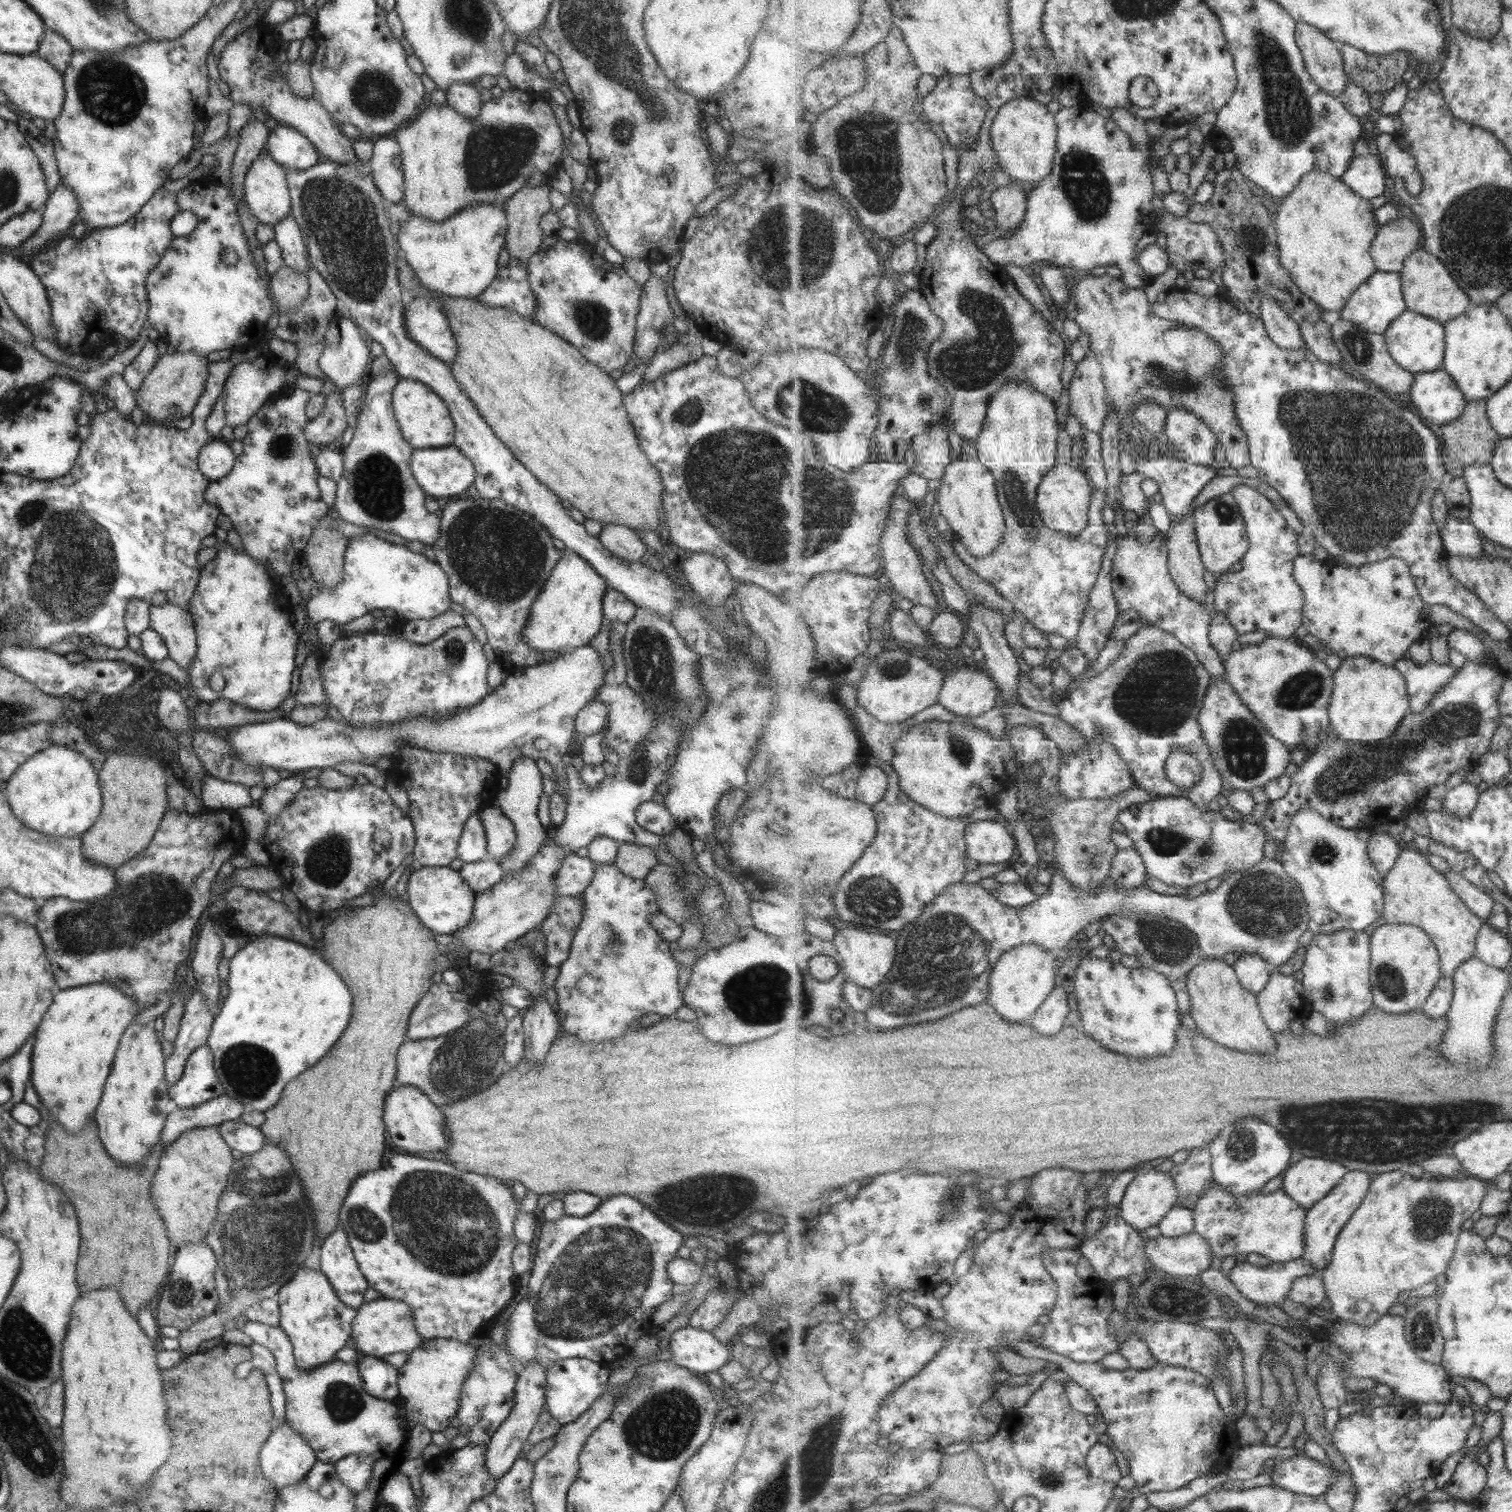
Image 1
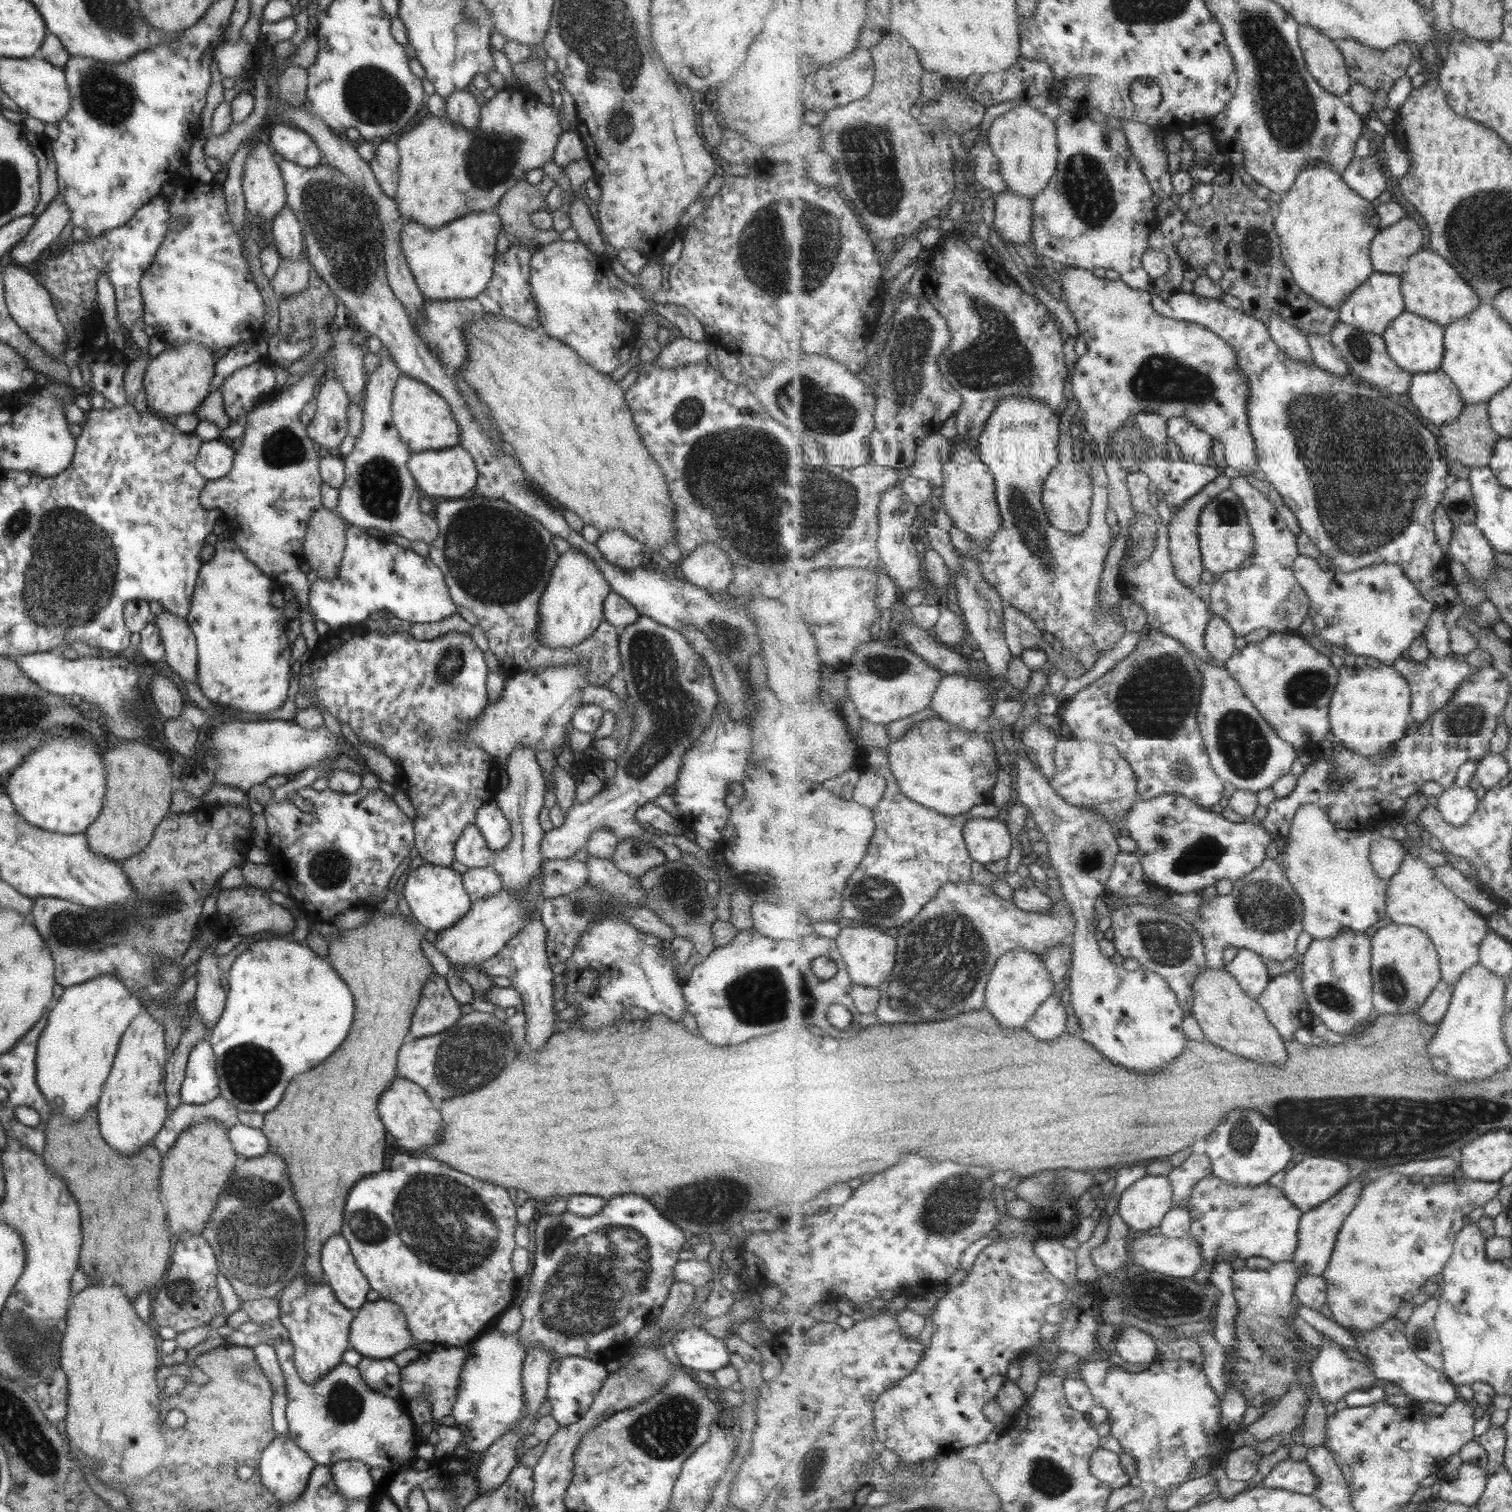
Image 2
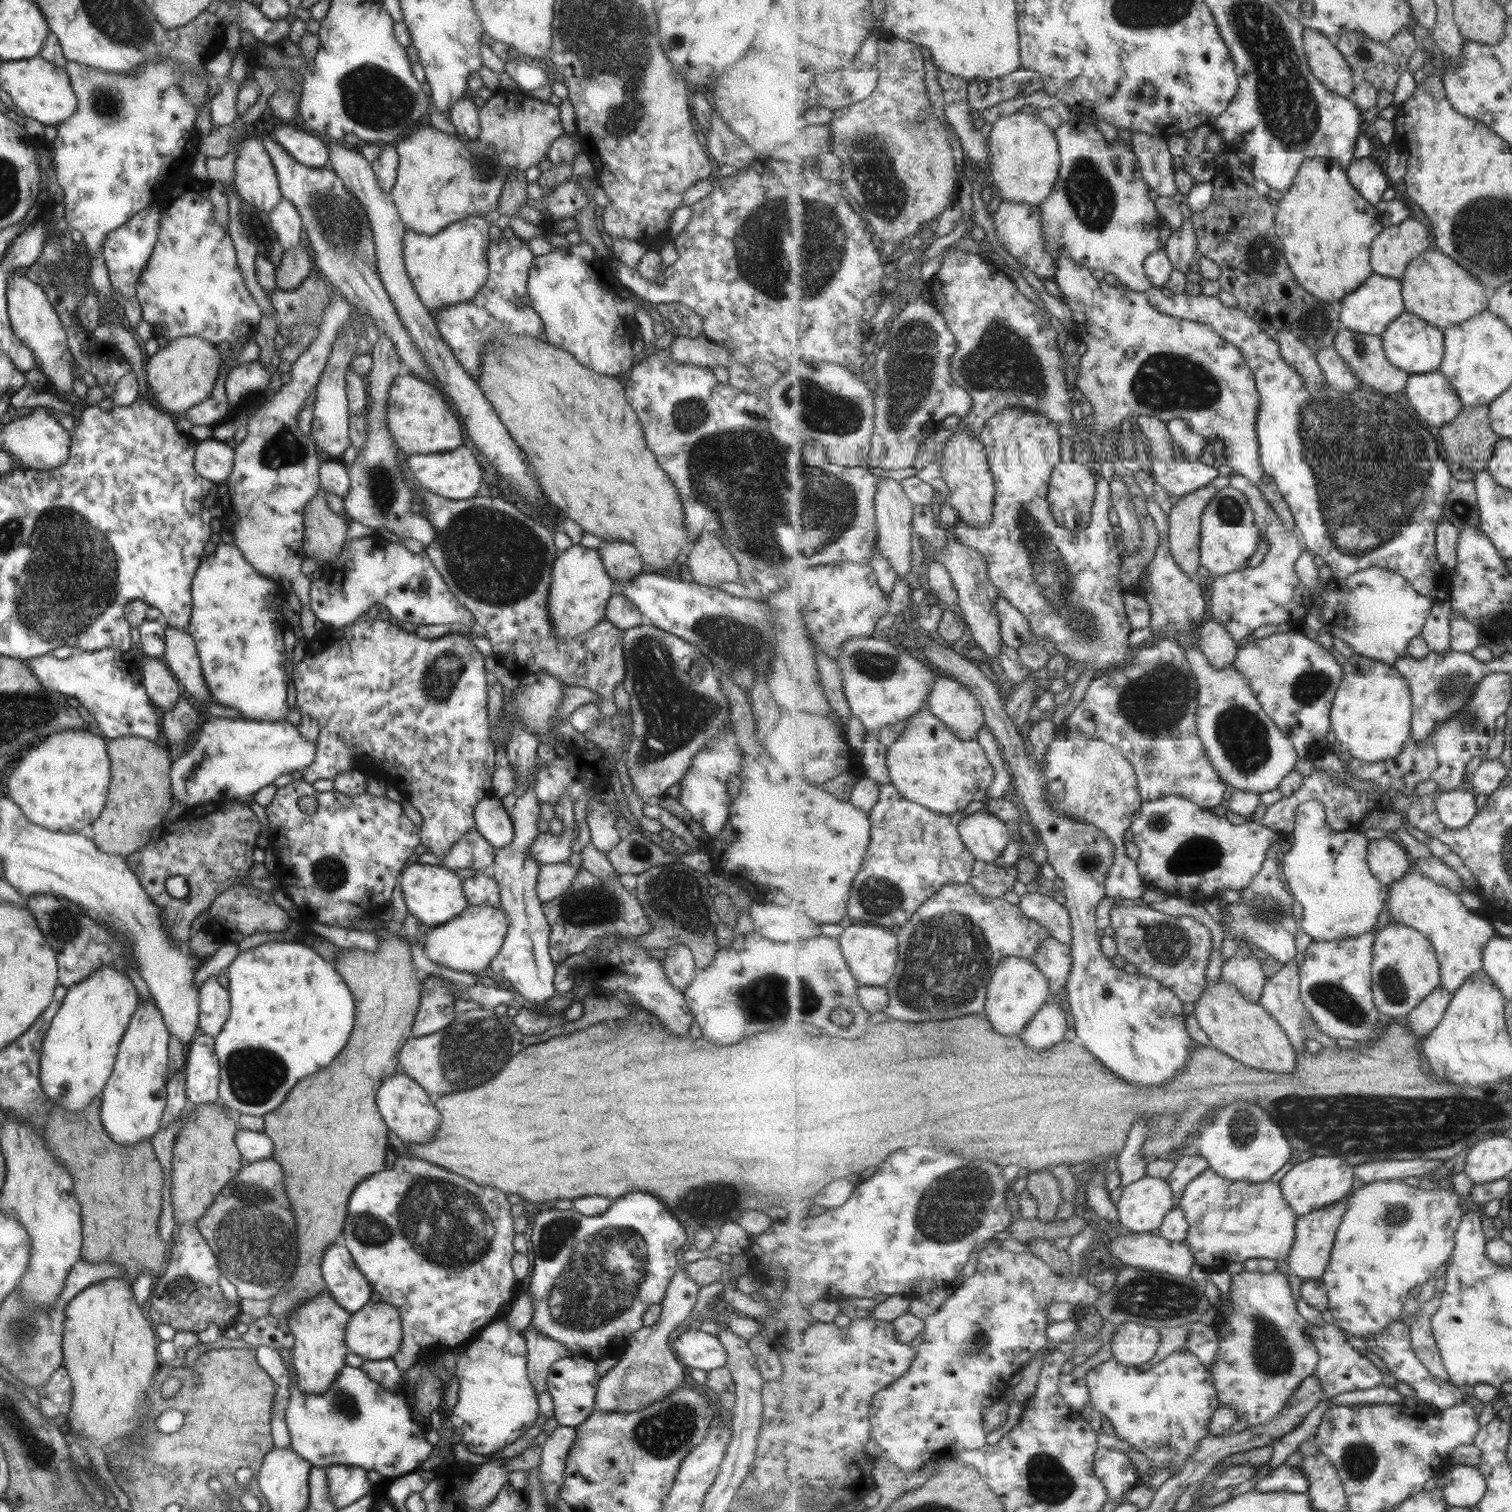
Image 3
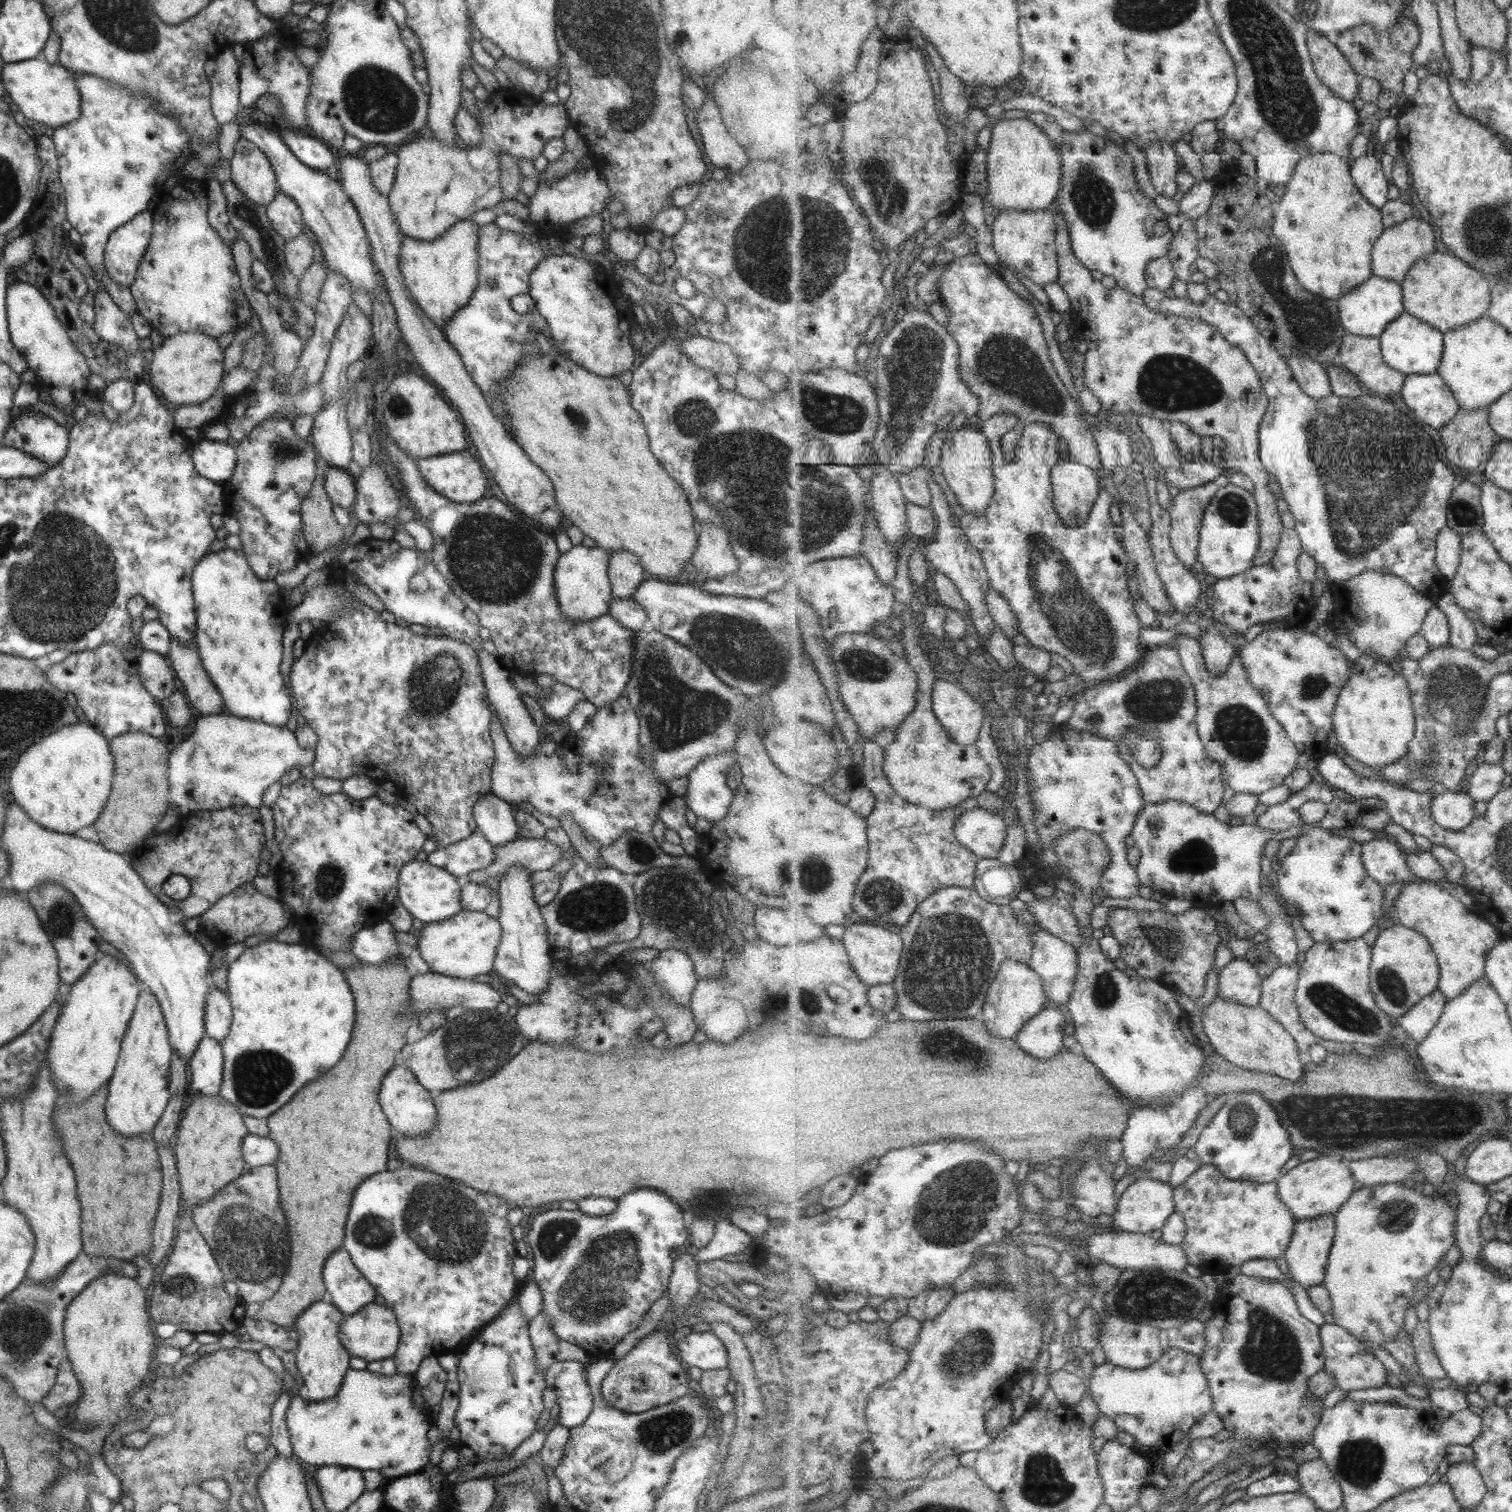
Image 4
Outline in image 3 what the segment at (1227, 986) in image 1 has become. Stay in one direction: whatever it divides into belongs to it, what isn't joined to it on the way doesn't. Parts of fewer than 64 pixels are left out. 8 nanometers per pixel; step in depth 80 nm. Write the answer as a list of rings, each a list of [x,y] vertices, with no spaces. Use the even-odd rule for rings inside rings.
[[[1221,978],[1217,984],[1207,983],[1202,997],[1195,1003],[1194,1015],[1211,1044],[1239,1062],[1245,1063],[1245,1066],[1287,1074],[1291,1074],[1296,1069],[1297,1052],[1288,1034],[1281,1028],[1280,1022],[1273,1018],[1260,1002],[1249,1002],[1249,999],[1246,999],[1245,995],[1227,980]]]

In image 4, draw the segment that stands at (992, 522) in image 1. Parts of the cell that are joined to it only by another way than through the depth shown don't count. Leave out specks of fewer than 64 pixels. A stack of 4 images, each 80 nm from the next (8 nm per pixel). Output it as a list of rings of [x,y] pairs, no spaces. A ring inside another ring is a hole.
[[[967,421],[960,430],[947,433],[942,450],[941,467],[946,481],[957,495],[959,505],[965,512],[979,516],[989,509],[996,494],[996,475],[992,467],[992,447],[982,428]]]

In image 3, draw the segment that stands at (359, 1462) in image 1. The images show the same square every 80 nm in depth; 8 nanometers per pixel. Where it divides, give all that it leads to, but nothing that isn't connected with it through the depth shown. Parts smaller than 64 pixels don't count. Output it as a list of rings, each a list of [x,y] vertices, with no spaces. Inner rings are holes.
[[[343,1464],[325,1467],[328,1497],[336,1510],[365,1496],[372,1485],[367,1480],[367,1471],[360,1466]]]

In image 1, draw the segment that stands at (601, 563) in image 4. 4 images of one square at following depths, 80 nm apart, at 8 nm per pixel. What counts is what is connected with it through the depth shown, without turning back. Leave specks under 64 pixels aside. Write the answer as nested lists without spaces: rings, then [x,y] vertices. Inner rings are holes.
[[[565,548],[563,552],[564,555],[555,563],[549,578],[529,606],[528,617],[524,629],[521,630],[523,644],[530,646],[533,650],[538,650],[538,652],[566,653],[574,648],[588,645],[589,641],[599,632],[605,619],[602,615],[605,581],[578,554],[571,552],[568,548]]]

